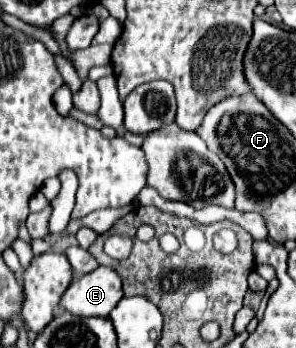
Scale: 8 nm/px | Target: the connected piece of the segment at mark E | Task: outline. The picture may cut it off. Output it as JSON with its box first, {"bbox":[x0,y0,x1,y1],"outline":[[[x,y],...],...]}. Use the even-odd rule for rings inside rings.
{"bbox":[61,266,121,316],"outline":[[[99,266],[71,282],[61,306],[75,316],[109,316],[121,298],[121,276],[109,266]]]}

